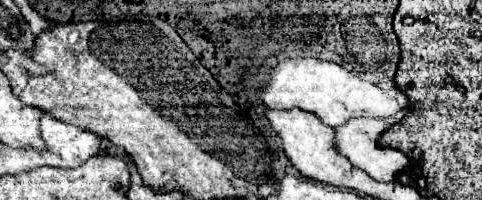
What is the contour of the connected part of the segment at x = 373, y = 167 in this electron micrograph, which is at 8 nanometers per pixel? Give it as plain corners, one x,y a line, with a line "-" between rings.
357,118
357,120
349,120
341,126
335,128
335,148
337,152
341,152
355,168
365,170
373,180
379,182
391,182
395,178
397,172
401,172
405,166
409,166
409,160
403,152
393,150
393,148
381,148
377,144
379,134
389,126
395,124
397,118
391,120
375,120
375,118

